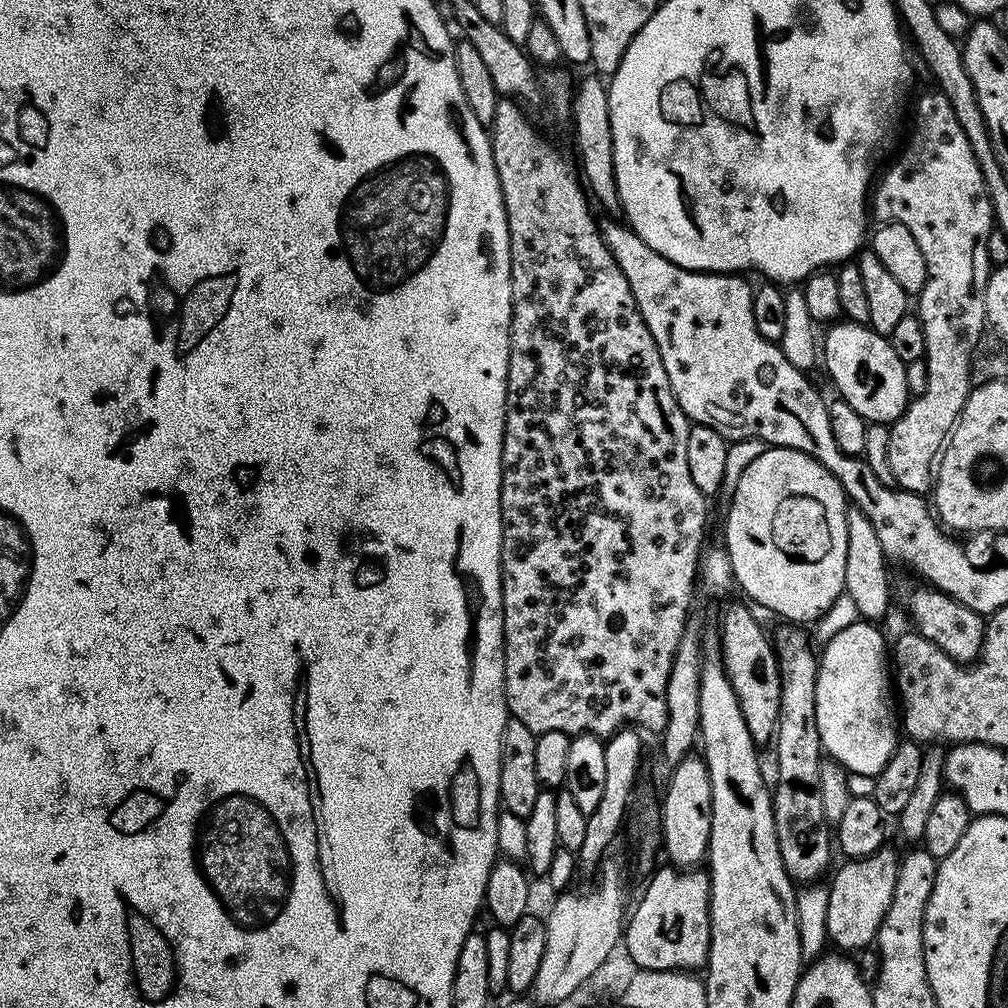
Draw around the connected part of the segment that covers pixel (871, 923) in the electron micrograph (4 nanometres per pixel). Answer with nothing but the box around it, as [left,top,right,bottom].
[826,846,901,954]

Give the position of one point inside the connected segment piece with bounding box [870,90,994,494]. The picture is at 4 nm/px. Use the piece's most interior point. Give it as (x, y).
(935, 188)

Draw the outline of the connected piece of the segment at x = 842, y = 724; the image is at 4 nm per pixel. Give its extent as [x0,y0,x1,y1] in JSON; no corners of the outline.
[815,620,898,777]

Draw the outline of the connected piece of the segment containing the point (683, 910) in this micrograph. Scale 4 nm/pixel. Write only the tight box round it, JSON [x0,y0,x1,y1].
[622,867,710,972]

